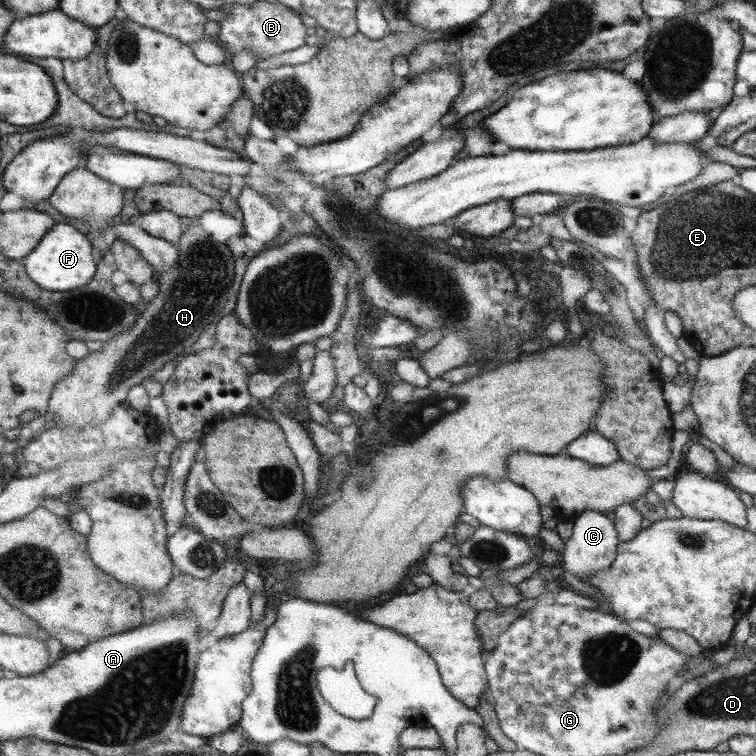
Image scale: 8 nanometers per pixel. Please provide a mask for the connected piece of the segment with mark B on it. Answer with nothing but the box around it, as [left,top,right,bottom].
[215,1,307,60]

